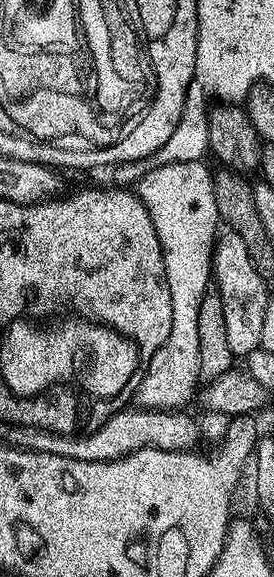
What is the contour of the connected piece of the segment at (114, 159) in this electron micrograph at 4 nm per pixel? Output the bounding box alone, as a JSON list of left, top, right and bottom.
[107,36,196,165]

